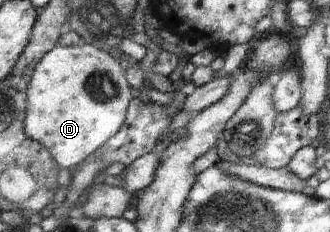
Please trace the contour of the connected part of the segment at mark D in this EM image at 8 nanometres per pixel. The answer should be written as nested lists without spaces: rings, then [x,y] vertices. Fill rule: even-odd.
[[[57,45],[37,65],[28,86],[25,132],[47,148],[62,169],[80,165],[127,122],[133,95],[119,64],[95,45]]]

